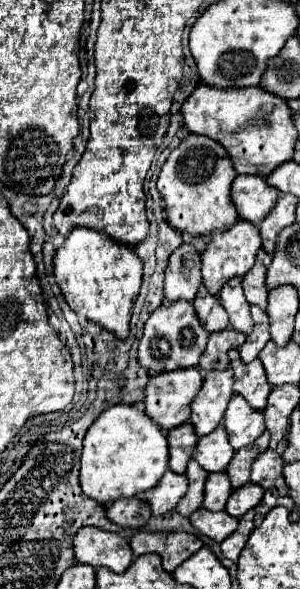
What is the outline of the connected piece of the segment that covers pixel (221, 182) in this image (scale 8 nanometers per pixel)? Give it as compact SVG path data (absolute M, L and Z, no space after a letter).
M201 135L185 137L181 145L171 151L157 179L157 189L165 201L167 223L175 227L175 231L191 235L207 235L233 227L239 219L229 195L235 175L231 159L219 143Z

